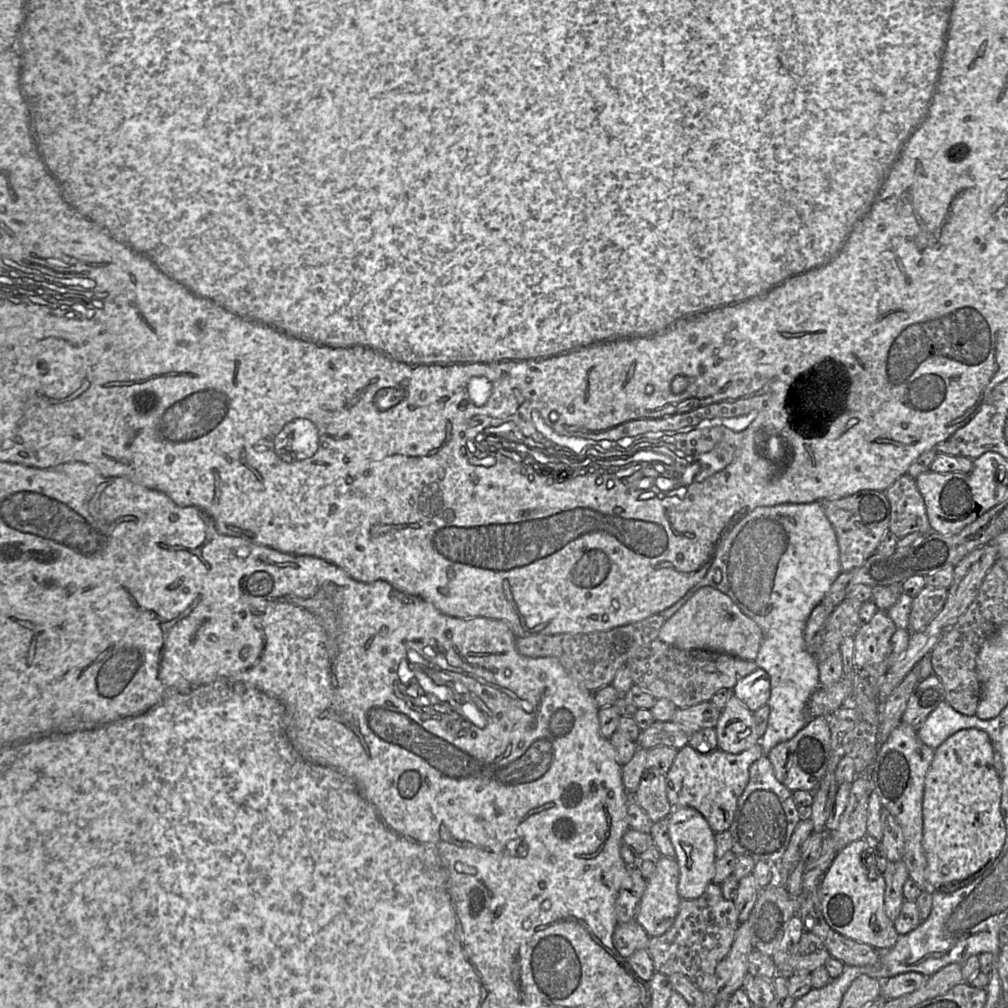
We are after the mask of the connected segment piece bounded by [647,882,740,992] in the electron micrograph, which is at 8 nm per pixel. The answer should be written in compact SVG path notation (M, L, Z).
M711 882L700 897L681 900L675 920L664 934L650 937L647 950L655 972L684 974L702 992L710 991L716 984L716 966L729 953L739 925L734 901L723 896L720 884Z

